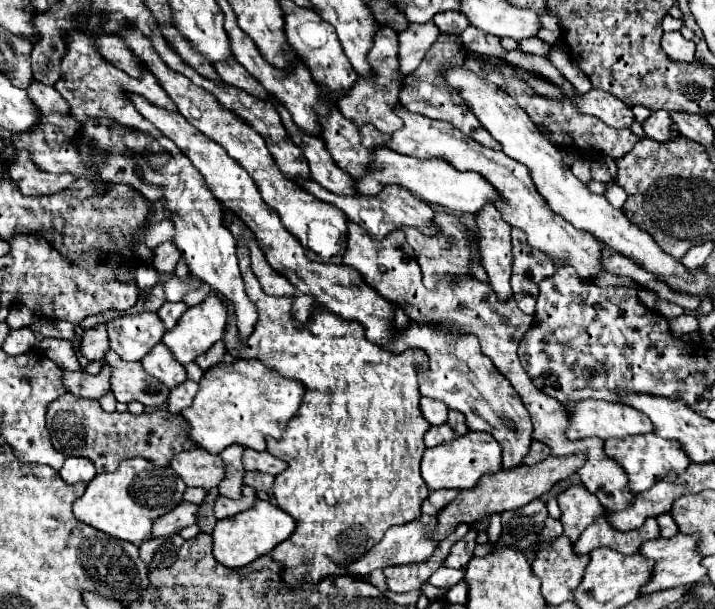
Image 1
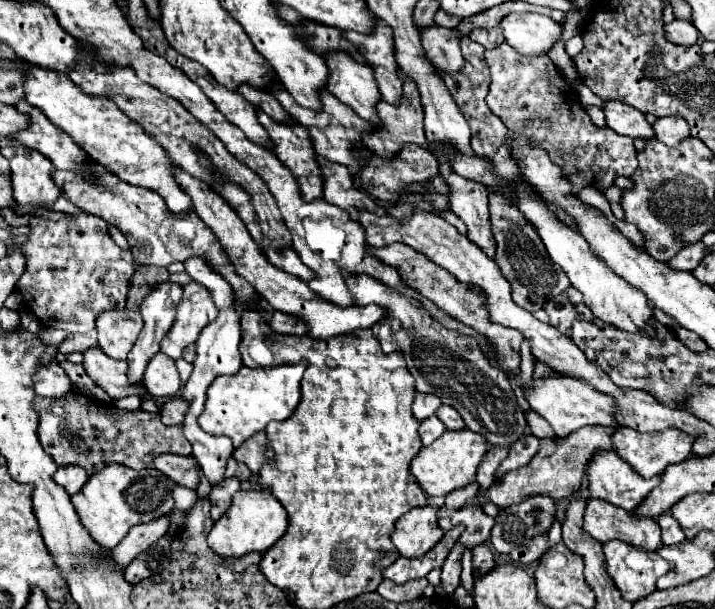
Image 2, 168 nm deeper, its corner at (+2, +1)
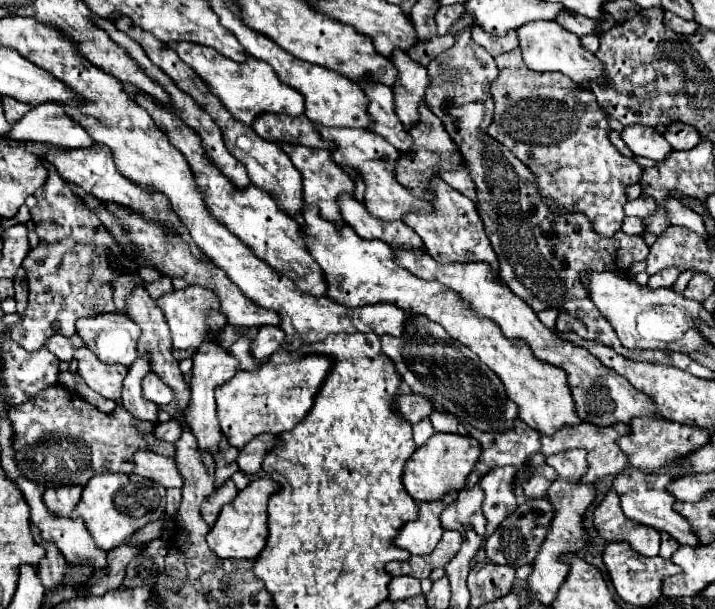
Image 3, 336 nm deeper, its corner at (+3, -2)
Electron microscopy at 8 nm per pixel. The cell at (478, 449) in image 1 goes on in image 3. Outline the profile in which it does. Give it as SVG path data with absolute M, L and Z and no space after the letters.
M434 433L426 445L418 447L412 459L404 467L402 483L412 499L418 503L436 501L448 495L450 491L460 491L466 485L470 471L474 469L480 457L480 443L470 435L456 433Z

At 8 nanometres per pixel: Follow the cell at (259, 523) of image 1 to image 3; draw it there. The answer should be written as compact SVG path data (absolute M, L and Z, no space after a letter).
M260 477L252 481L246 489L238 491L232 503L226 503L206 535L208 547L220 557L220 559L254 559L262 553L268 541L268 499L278 489L278 483L270 477Z

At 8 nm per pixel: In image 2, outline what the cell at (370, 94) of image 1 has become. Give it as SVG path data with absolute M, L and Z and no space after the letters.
M399 72L401 80L403 80L403 100L399 106L391 106L387 102L379 102L377 104L377 112L379 118L383 120L381 128L375 128L373 134L365 134L363 142L367 144L369 150L377 152L381 158L389 158L391 154L397 156L397 152L405 146L405 144L417 144L417 146L425 146L425 130L423 130L423 108L421 108L421 100L419 100L419 92L417 86L403 74Z

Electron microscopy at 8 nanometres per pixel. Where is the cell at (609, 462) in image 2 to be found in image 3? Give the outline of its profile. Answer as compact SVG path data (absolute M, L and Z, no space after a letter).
M624 467L612 481L612 489L620 495L620 505L622 511L628 519L632 519L634 523L640 525L648 525L654 527L658 531L668 531L676 541L680 541L682 545L698 545L696 535L692 535L692 529L688 527L688 521L678 515L672 505L674 499L672 495L668 495L668 491L664 491L664 487L672 481L670 475L652 475L652 473L644 473L644 471L636 471L632 467Z

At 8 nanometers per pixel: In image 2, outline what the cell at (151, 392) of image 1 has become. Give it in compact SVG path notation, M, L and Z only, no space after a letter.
M89 348L83 354L83 368L87 376L101 386L113 400L123 396L143 396L141 388L135 388L127 382L127 362L125 360L111 360L99 348Z

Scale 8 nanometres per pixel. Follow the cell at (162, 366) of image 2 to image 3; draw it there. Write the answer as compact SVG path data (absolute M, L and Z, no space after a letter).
M152 371L144 377L142 389L144 389L144 397L154 401L156 405L168 405L174 399L174 391L168 389L168 385Z

